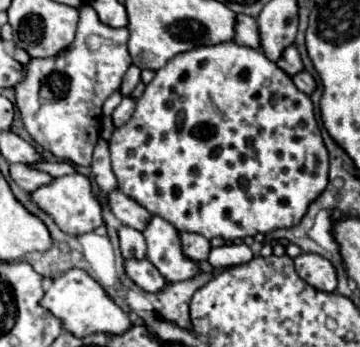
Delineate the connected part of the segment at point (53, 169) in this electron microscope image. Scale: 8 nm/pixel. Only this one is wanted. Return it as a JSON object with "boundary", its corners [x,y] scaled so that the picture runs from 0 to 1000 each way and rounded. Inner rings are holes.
{"boundary":[[[114,458],[114,464],[103,464],[103,470],[86,470],[86,476],[75,476],[81,487],[97,487],[97,493],[119,493],[119,499],[131,499],[131,504],[142,504],[142,510],[175,510],[175,504],[197,504],[197,499],[208,499],[203,493],[203,481],[192,476],[192,470],[158,470],[158,464],[125,464],[125,458]]]}

